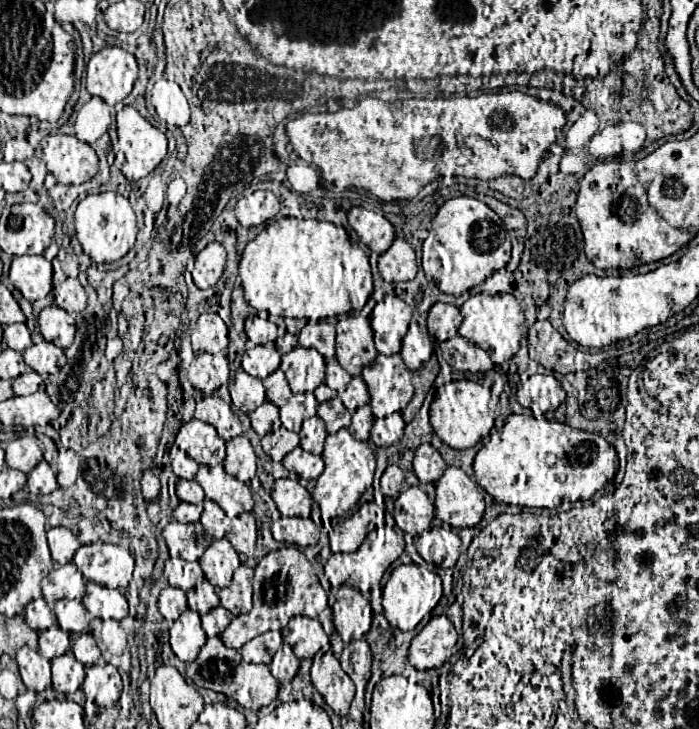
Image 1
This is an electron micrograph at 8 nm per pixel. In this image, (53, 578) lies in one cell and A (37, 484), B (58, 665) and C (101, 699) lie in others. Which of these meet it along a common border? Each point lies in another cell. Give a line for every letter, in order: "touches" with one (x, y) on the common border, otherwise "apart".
A: apart
B: apart
C: apart

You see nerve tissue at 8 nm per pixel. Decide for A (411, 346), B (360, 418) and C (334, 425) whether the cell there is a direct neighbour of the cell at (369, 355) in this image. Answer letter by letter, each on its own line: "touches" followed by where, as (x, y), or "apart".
A: apart
B: apart
C: apart

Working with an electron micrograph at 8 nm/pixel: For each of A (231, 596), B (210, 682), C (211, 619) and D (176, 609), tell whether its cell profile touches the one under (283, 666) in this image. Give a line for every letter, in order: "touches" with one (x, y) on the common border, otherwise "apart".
A: apart
B: touches (273, 676)
C: apart
D: apart

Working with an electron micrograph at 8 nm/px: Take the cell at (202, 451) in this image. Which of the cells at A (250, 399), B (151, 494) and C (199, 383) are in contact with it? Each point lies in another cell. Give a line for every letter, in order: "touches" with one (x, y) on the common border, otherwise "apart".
A: apart
B: apart
C: apart

